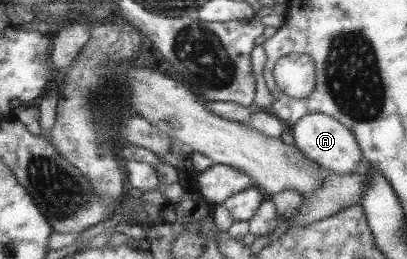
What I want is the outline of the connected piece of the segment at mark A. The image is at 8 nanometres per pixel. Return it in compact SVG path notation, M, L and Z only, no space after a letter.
M308 114L292 127L289 127L288 130L291 132L295 147L303 152L309 160L321 167L325 167L330 173L337 176L355 173L358 163L362 159L361 150L351 130L343 127L335 119L331 119L327 115Z

